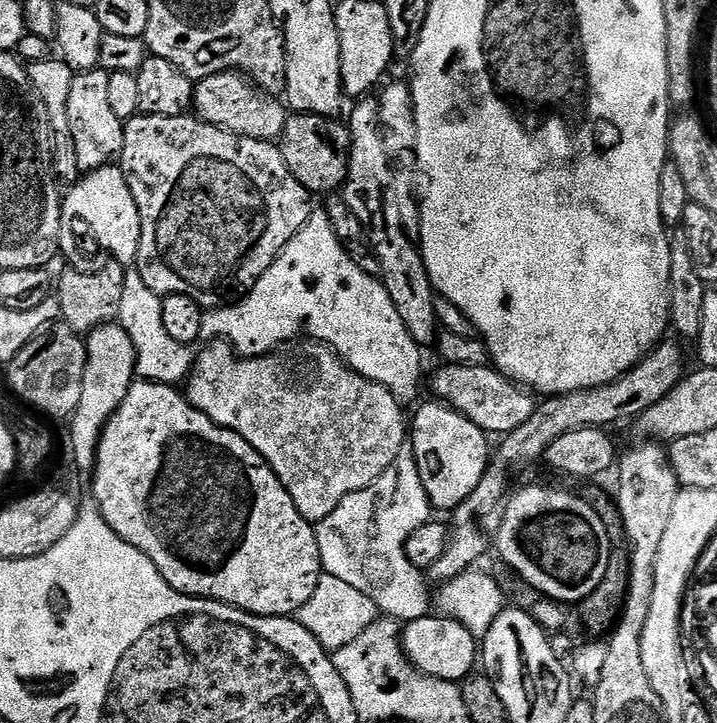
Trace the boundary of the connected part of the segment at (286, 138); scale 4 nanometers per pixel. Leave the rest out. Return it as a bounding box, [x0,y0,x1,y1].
[278,115,350,194]

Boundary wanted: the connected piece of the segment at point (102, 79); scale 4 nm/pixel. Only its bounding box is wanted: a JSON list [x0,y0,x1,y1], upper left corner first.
[66,66,125,173]

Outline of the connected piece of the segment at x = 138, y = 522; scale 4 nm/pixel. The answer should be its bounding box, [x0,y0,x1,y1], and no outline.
[90,379,322,617]

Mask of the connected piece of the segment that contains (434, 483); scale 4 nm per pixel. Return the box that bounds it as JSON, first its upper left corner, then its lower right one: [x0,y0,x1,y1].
[410,402,490,513]

